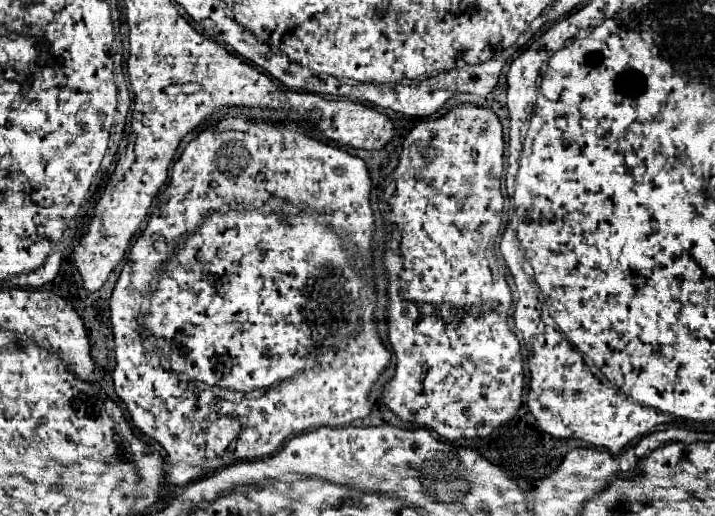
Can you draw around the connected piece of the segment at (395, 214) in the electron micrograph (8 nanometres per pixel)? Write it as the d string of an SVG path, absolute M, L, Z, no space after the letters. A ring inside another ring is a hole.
M460 105L446 113L446 117L440 117L436 121L420 121L404 139L400 165L394 170L397 178L394 178L395 190L389 203L391 212L388 215L388 223L396 222L401 234L400 257L391 255L388 247L384 251L384 265L390 273L390 309L388 309L388 339L392 343L392 349L396 353L396 373L394 379L384 387L384 403L390 411L394 411L402 421L410 421L418 427L430 429L438 433L444 439L458 439L458 437L488 437L496 427L510 421L520 405L522 405L522 389L524 389L524 365L522 365L522 353L518 337L508 327L508 309L512 305L512 293L506 283L504 275L504 263L496 257L496 239L500 231L502 221L502 191L500 191L500 177L504 169L504 137L502 137L502 125L494 111L474 105Z

